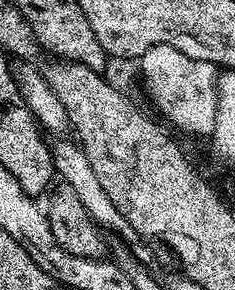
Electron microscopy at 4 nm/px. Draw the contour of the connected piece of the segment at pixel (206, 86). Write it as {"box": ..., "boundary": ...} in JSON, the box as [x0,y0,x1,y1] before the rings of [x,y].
{"box":[138,44,218,136],"boundary":[[[158,44],[150,48],[138,59],[144,86],[152,97],[152,102],[184,134],[204,134],[211,136],[218,112],[216,80],[217,63],[194,60],[173,46]]]}

